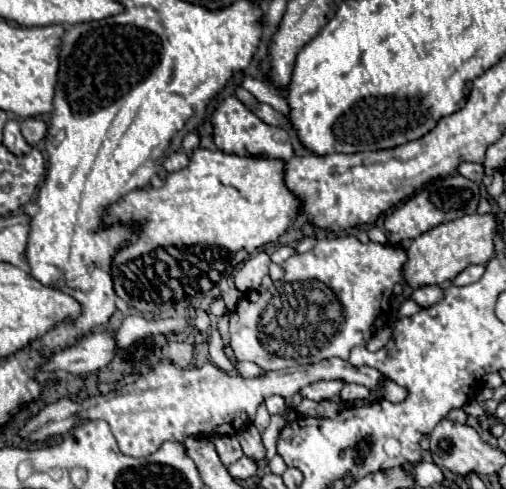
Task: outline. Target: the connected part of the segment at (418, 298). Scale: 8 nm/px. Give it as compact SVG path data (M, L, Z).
M430 285L430 287L420 287L412 291L412 299L420 305L420 307L430 307L436 301L440 301L440 297L444 297L442 287L438 285Z

